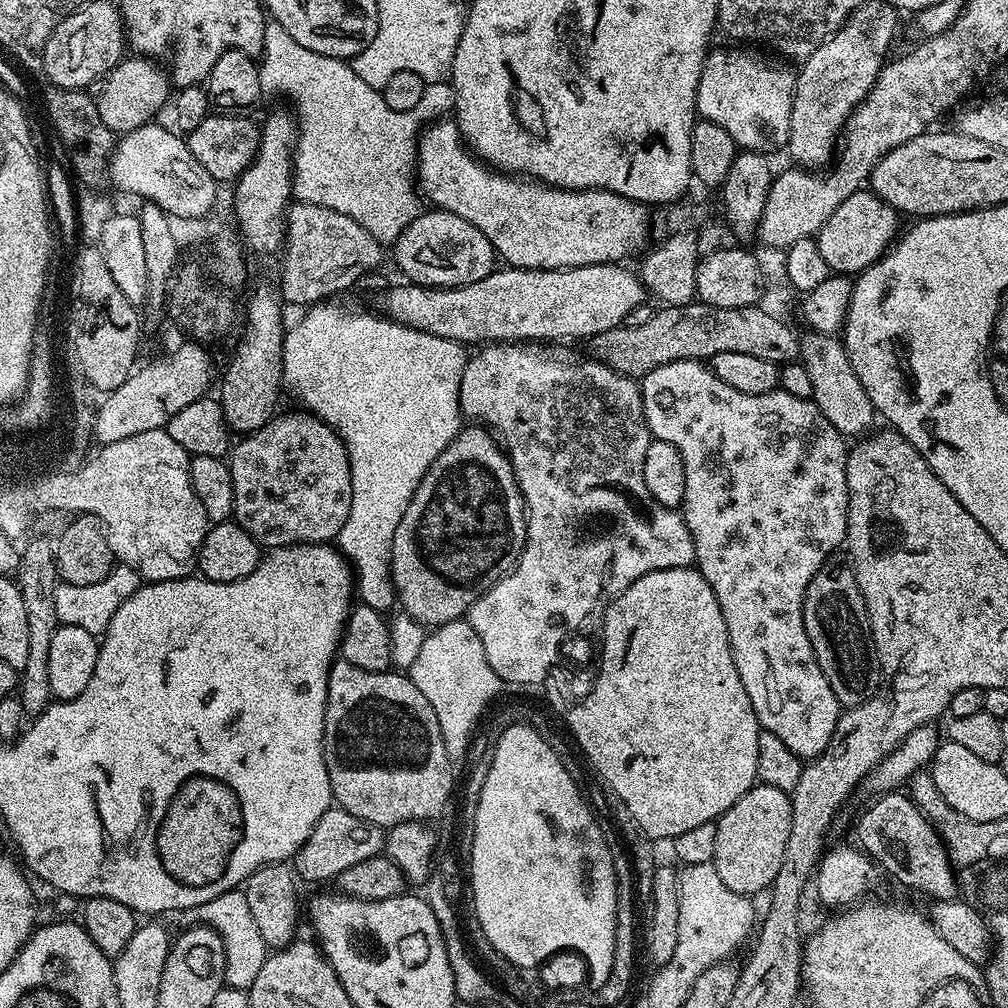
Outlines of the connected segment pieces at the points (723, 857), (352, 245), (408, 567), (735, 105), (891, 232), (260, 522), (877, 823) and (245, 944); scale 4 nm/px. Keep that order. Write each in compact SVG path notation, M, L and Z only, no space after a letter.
M757 783L749 792L742 794L730 810L721 814L720 819L715 821L718 830L718 839L714 846L714 858L712 867L715 868L718 878L730 890L749 898L755 897L755 892L771 889L774 878L782 866L782 858L786 854L786 842L790 842L790 822L792 821L792 798L791 795L774 786L766 786Z
M293 203L286 213L284 265L280 268L278 291L285 301L316 306L327 296L336 296L352 288L371 268L380 264L385 249L370 233L362 230L354 218L338 214L326 206Z
M464 426L422 478L392 539L390 575L400 608L423 626L459 620L486 590L511 572L524 549L528 514L507 451L484 426Z
M732 47L736 48L729 52L709 51L704 59L702 78L698 82L696 111L699 119L722 126L722 130L726 130L726 134L730 134L741 149L772 154L775 148L783 149L788 142L796 72L788 69L789 65L779 59L751 56L740 49L743 47Z
M861 190L846 198L814 236L829 273L859 274L880 259L897 239L896 219L896 209L871 190Z
M308 410L300 412L288 412L277 414L268 423L263 424L257 432L245 435L240 445L233 447L230 452L230 467L232 469L232 481L234 482L234 520L241 524L251 536L265 549L284 548L288 544L327 544L335 541L340 535L342 526L350 514L350 502L352 501L352 467L348 461L348 449L343 440L329 424L325 424L319 416Z
M903 791L885 792L862 813L856 822L857 843L875 861L882 860L885 868L904 885L920 890L931 899L953 899L956 878L941 835Z
M233 890L218 894L218 898L210 898L210 902L202 902L202 906L186 908L182 919L188 926L203 926L213 928L222 938L226 946L226 974L224 983L229 988L243 988L247 990L258 978L258 970L262 970L264 960L270 954L268 947L262 942L262 933L254 923L250 914L250 905L246 903L243 891Z

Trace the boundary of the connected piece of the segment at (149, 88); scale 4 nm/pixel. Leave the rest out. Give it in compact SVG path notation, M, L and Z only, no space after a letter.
M139 54L129 55L120 61L99 85L100 96L95 97L98 114L113 134L133 132L153 119L152 116L164 103L169 103L170 76L159 68L157 61Z

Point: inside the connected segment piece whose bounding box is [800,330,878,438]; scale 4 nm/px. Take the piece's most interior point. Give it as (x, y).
(836, 391)

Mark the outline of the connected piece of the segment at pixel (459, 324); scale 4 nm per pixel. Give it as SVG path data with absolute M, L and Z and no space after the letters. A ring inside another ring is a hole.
M623 263L614 264L591 264L590 266L582 266L581 268L514 268L511 266L501 267L499 270L493 270L489 276L482 278L478 282L470 282L463 284L457 288L428 288L425 284L413 284L411 282L403 282L404 284L396 284L393 288L388 288L384 292L384 297L380 300L379 311L387 316L390 320L396 320L399 324L404 324L408 328L414 330L422 330L426 334L434 334L443 340L456 340L465 346L484 346L489 342L556 342L552 340L584 340L587 341L593 336L602 334L611 328L621 327L626 318L626 314L630 314L630 310L634 310L634 306L645 303L646 287L640 276L635 271L624 268ZM559 300L568 300L569 308L552 308L552 304L556 304Z

